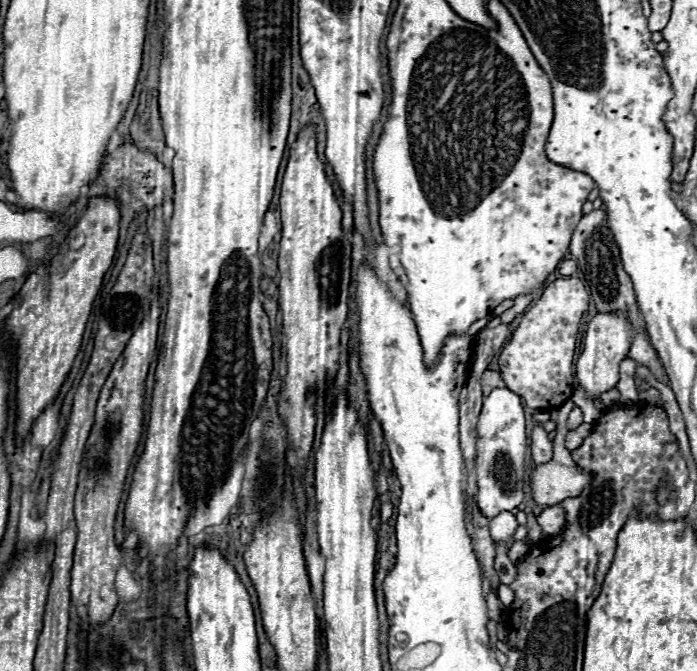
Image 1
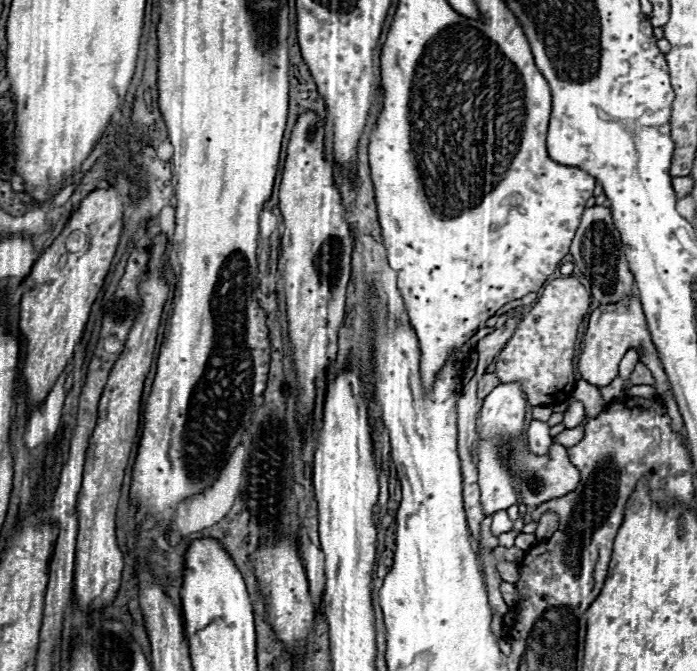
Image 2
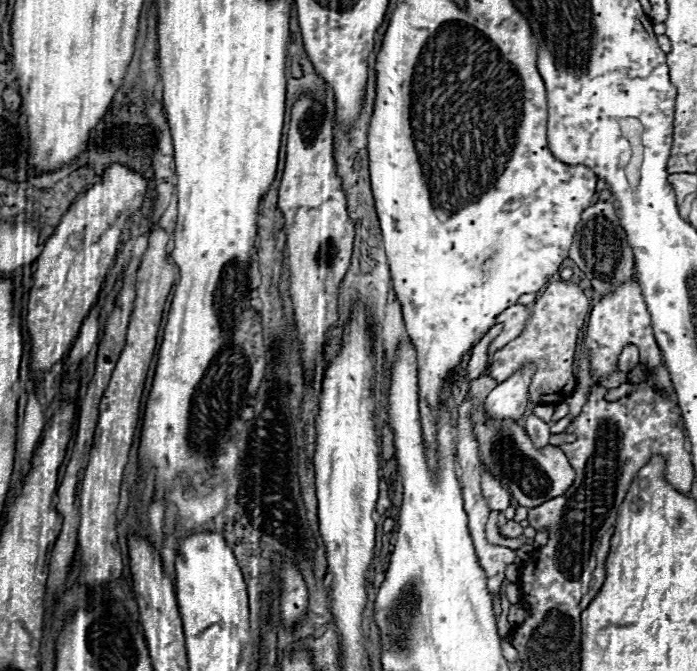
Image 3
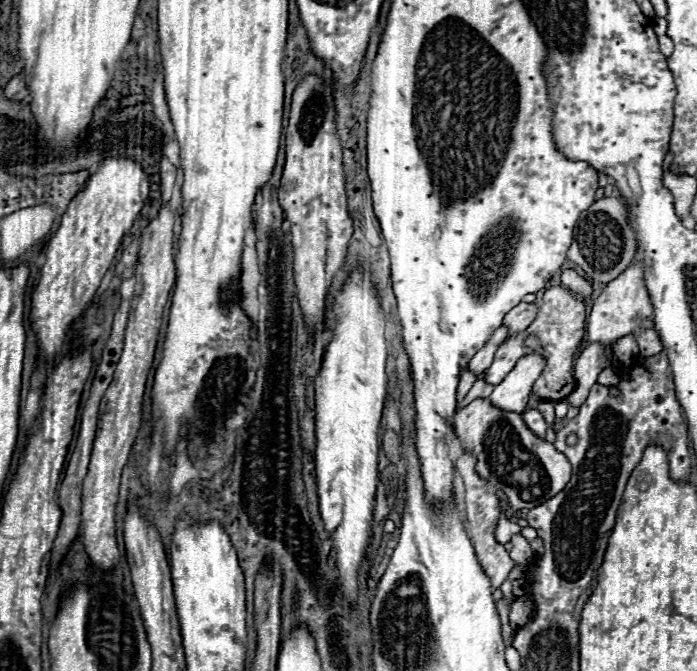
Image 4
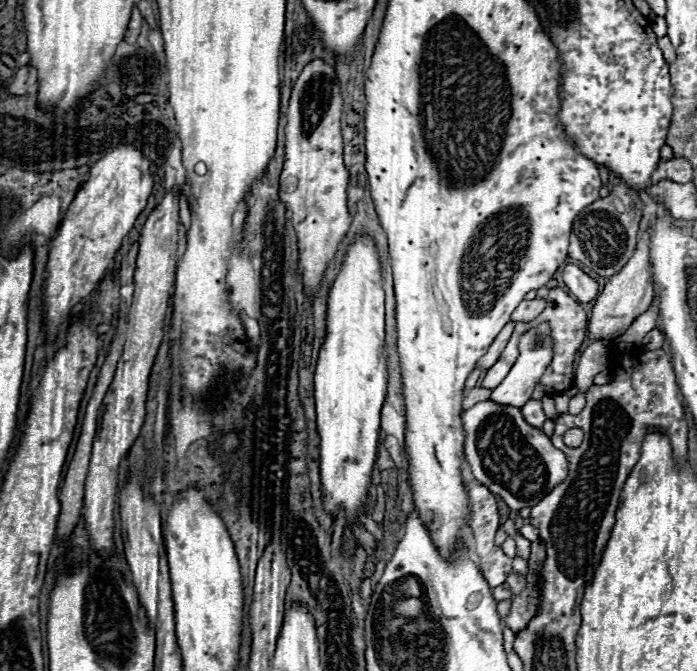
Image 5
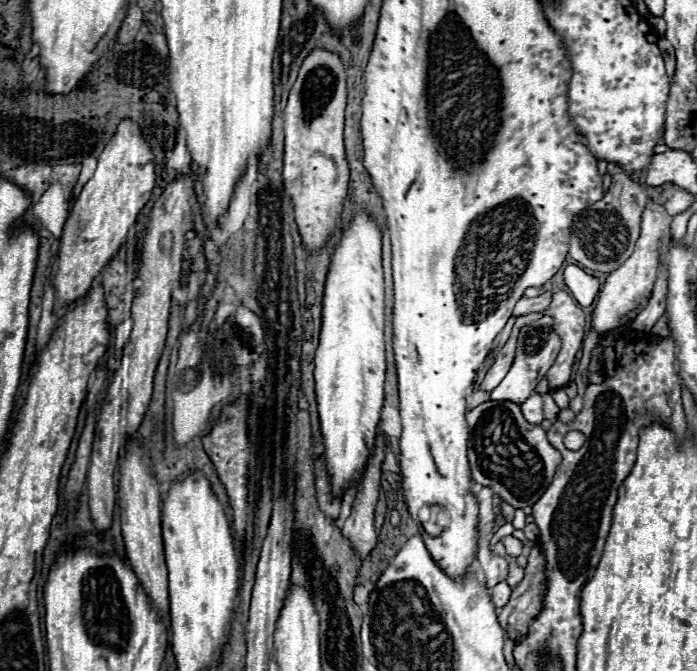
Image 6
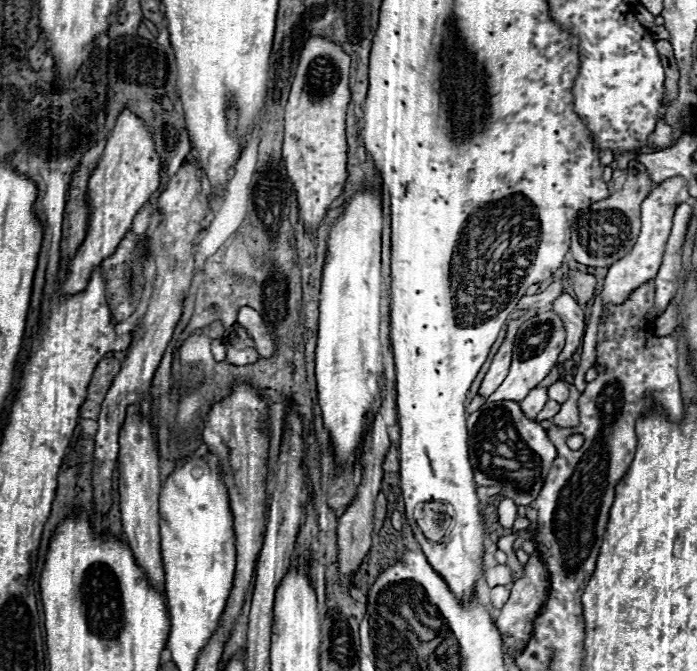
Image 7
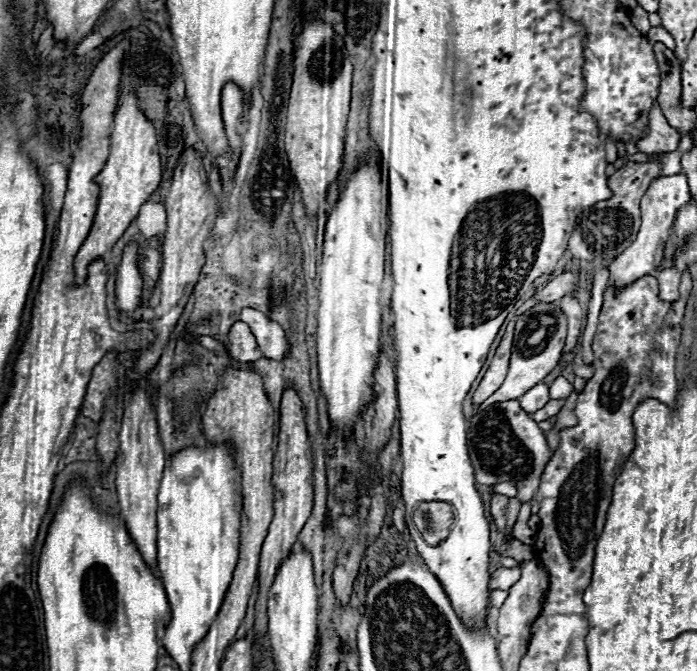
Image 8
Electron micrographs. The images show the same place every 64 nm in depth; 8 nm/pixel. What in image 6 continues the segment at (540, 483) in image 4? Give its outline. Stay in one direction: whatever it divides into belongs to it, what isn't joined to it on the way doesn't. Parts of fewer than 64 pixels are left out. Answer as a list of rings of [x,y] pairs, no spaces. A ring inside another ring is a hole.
[[[494,400],[466,412],[466,422],[470,428],[468,460],[472,480],[482,486],[492,486],[494,492],[514,508],[532,506],[550,484],[562,460],[558,450],[548,442],[544,428],[540,424],[530,424],[522,416],[518,404]]]

